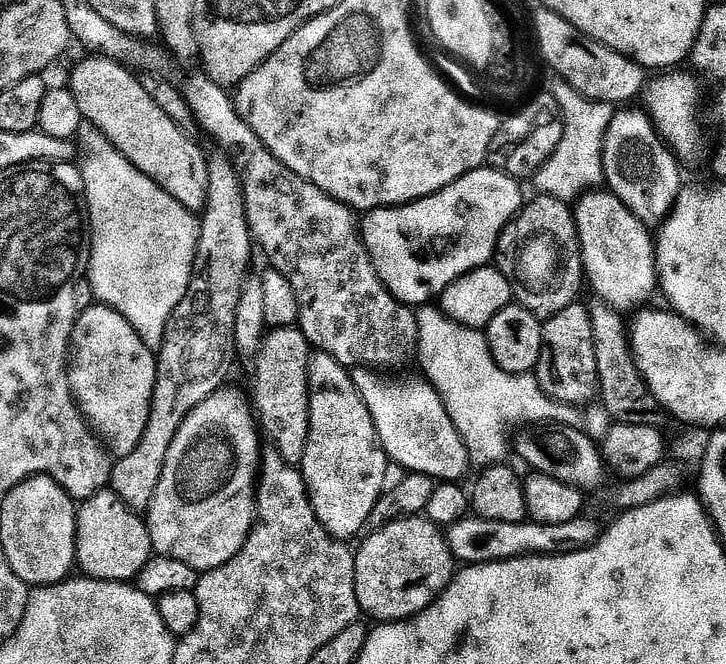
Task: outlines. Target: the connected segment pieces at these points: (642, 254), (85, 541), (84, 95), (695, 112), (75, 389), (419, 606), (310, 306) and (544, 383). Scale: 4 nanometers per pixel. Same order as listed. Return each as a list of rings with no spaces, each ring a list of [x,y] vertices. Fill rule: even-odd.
[[[592,190],[575,201],[576,229],[580,235],[580,256],[584,259],[586,284],[596,291],[595,295],[609,308],[628,314],[631,308],[640,310],[652,295],[658,292],[658,273],[656,271],[656,249],[653,233],[624,203],[608,190]]]
[[[110,490],[94,494],[76,513],[76,564],[93,580],[132,582],[153,557],[148,525]]]
[[[94,55],[84,59],[88,60],[82,61],[72,74],[70,91],[78,98],[78,110],[82,110],[85,121],[92,123],[115,151],[121,152],[146,178],[166,190],[187,212],[203,213],[210,194],[206,152],[154,102],[129,69]]]
[[[672,70],[657,75],[660,76],[657,80],[649,79],[642,93],[642,101],[649,119],[664,143],[672,149],[677,161],[696,168],[699,164],[709,163],[710,148],[708,152],[708,140],[700,129],[700,88],[694,77],[680,71],[684,70]]]
[[[93,306],[77,315],[68,370],[72,397],[113,457],[130,454],[146,434],[156,385],[156,357],[157,353],[138,338],[134,326],[114,309]]]
[[[410,516],[395,520],[394,523],[387,524],[385,528],[369,531],[363,540],[364,545],[355,549],[356,593],[361,613],[365,617],[373,616],[373,621],[376,622],[412,619],[435,602],[437,596],[447,588],[458,568],[457,561],[448,545],[447,535],[427,518]]]
[[[202,70],[196,72],[184,72],[180,77],[174,80],[175,85],[184,95],[186,102],[193,112],[193,116],[199,124],[199,131],[208,136],[213,136],[220,143],[219,151],[225,156],[232,159],[232,164],[236,171],[240,174],[242,182],[242,190],[244,191],[244,205],[246,206],[246,218],[248,224],[255,230],[254,240],[262,251],[268,255],[271,271],[282,274],[282,278],[286,278],[286,282],[290,282],[290,286],[294,286],[294,294],[298,294],[298,310],[300,311],[300,319],[298,327],[304,333],[304,337],[308,339],[309,345],[316,352],[324,352],[330,358],[334,358],[338,363],[343,364],[345,368],[351,370],[354,368],[375,368],[377,370],[396,370],[399,364],[404,364],[408,359],[417,355],[416,343],[418,342],[418,322],[416,321],[416,312],[407,304],[401,304],[388,293],[388,288],[380,281],[380,276],[376,273],[376,268],[372,264],[372,259],[368,253],[368,249],[364,247],[361,233],[358,231],[358,220],[355,220],[353,209],[347,204],[338,202],[330,194],[326,194],[318,186],[314,186],[306,178],[302,178],[298,174],[294,174],[294,170],[290,170],[290,166],[286,166],[282,162],[278,162],[278,158],[274,158],[274,154],[270,154],[267,146],[258,138],[258,134],[254,134],[254,130],[248,123],[243,120],[236,109],[236,101],[230,95],[229,89],[223,88],[218,82],[214,82]]]
[[[577,302],[566,306],[558,314],[547,317],[543,321],[544,326],[544,353],[540,355],[540,362],[535,369],[534,375],[539,380],[542,390],[550,398],[554,398],[563,404],[573,406],[585,406],[592,398],[598,394],[598,361],[594,354],[594,326],[590,322],[588,304]]]

